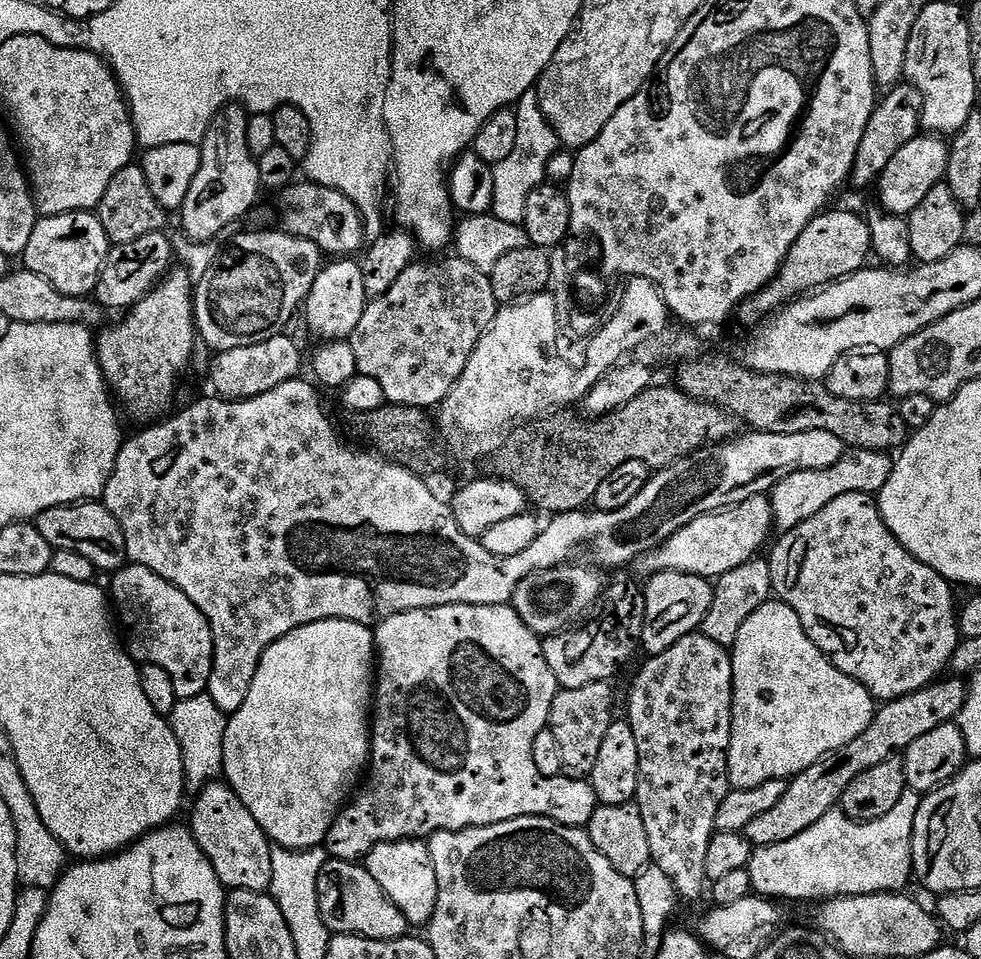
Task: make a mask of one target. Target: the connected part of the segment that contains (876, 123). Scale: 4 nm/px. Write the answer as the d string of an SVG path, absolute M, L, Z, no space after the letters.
M901 82L897 88L892 88L888 93L879 97L878 103L872 109L872 117L866 126L866 134L862 134L862 142L858 146L856 161L852 167L850 184L856 188L868 188L879 181L886 166L890 164L890 158L921 131L920 107L922 106L922 94L913 84Z

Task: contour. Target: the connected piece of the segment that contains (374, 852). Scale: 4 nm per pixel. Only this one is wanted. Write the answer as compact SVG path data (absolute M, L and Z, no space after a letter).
M423 839L386 840L383 844L376 844L363 857L362 864L409 925L427 925L436 909L436 875L429 860L428 845Z

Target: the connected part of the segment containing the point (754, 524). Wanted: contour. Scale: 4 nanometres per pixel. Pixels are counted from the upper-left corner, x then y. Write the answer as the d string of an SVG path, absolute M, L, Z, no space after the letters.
M762 494L746 498L731 508L722 508L719 512L702 514L670 534L666 541L667 571L719 578L726 570L734 570L734 566L742 566L742 562L757 559L759 552L756 551L764 543L769 543L768 531L773 531L773 528L771 501Z

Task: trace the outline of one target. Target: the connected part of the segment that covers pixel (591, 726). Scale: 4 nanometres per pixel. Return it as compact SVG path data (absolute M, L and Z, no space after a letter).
M594 682L590 686L565 688L557 691L549 708L547 731L552 731L552 740L560 751L560 768L569 780L584 780L593 766L593 758L598 754L602 738L608 725L613 723L612 687L608 682Z

